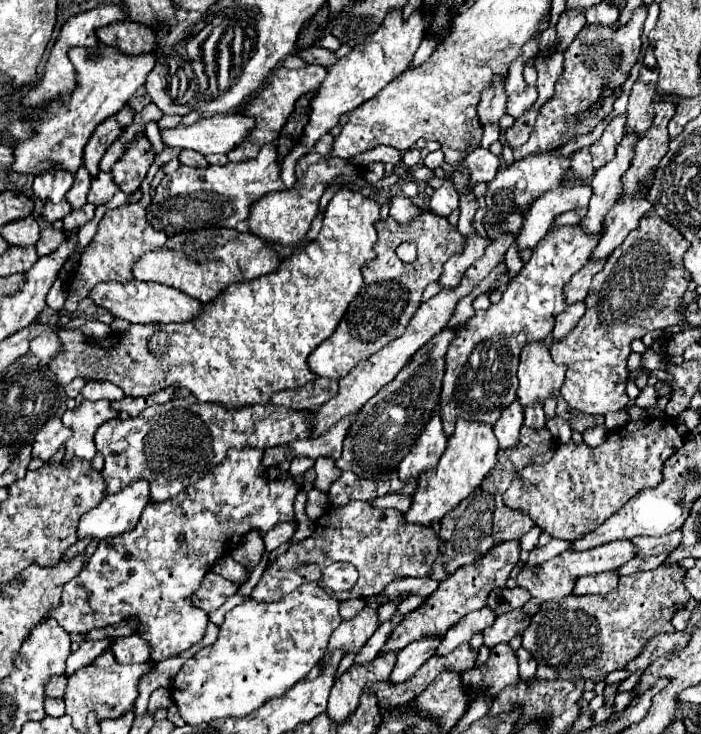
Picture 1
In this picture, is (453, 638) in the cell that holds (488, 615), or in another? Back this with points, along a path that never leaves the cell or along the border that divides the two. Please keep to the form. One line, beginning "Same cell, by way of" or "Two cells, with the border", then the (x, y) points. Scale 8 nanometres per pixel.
Same cell, by way of (470, 623)

